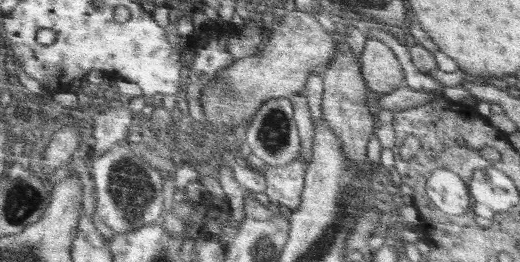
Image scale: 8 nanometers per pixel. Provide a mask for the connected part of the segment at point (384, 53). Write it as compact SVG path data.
M374 37L365 41L359 60L363 66L364 81L373 92L389 94L406 79L402 63L390 46Z

